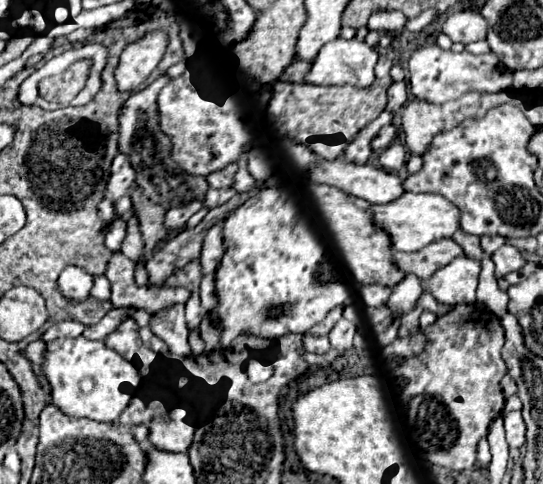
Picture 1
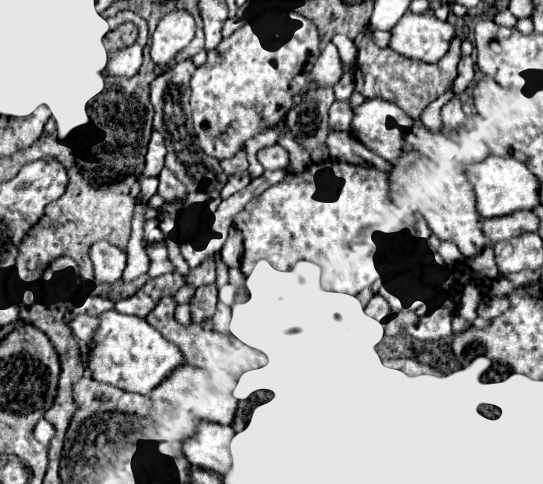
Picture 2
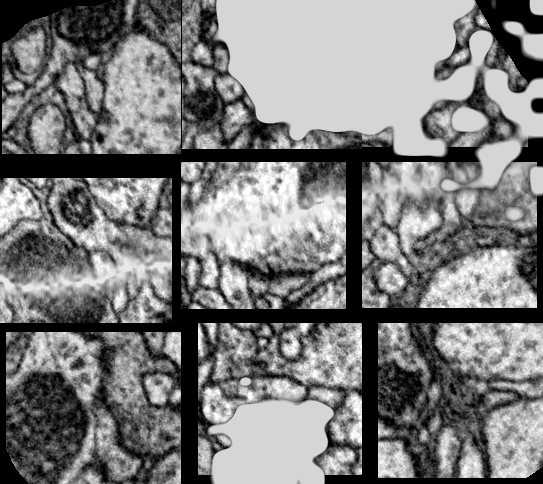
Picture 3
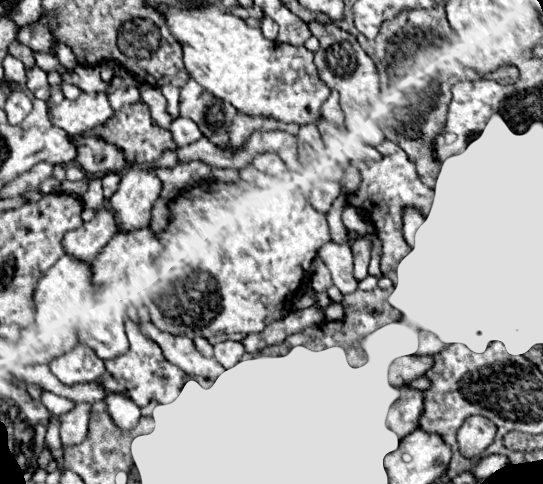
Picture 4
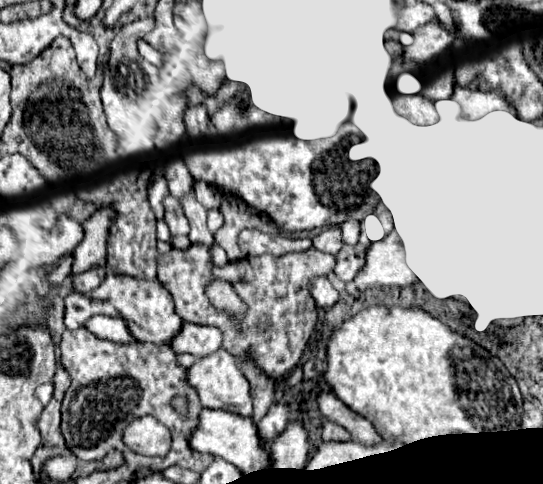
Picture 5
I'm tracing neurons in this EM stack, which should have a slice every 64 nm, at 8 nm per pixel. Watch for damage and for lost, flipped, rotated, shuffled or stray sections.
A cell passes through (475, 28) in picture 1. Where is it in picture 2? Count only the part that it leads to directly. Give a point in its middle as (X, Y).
(521, 6)

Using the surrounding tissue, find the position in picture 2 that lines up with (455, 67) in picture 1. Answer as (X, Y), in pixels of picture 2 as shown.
(521, 47)

